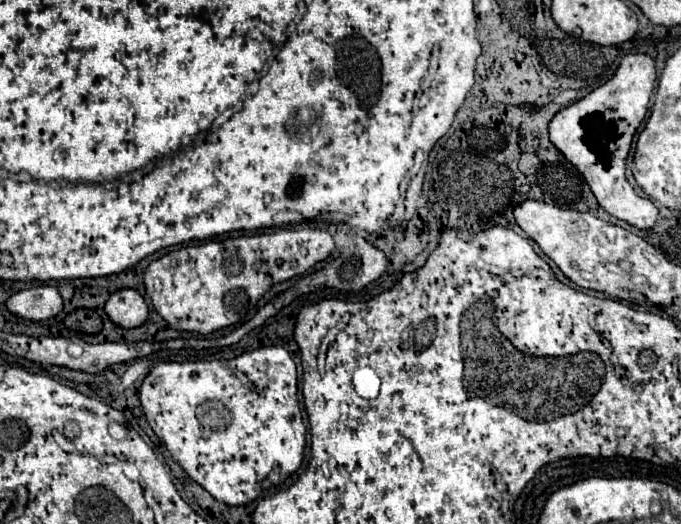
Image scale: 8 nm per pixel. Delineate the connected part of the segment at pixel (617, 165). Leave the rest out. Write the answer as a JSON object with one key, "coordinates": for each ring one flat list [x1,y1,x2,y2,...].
{"coordinates":[[627,54,609,82,605,82,603,86,589,92,585,98,557,112,549,124,551,142,585,176,599,206,607,214,639,230,653,228,659,210,649,198,639,196,627,182,625,160,631,148,633,134,649,110,649,98,655,80,657,80,655,62,651,56]]}

